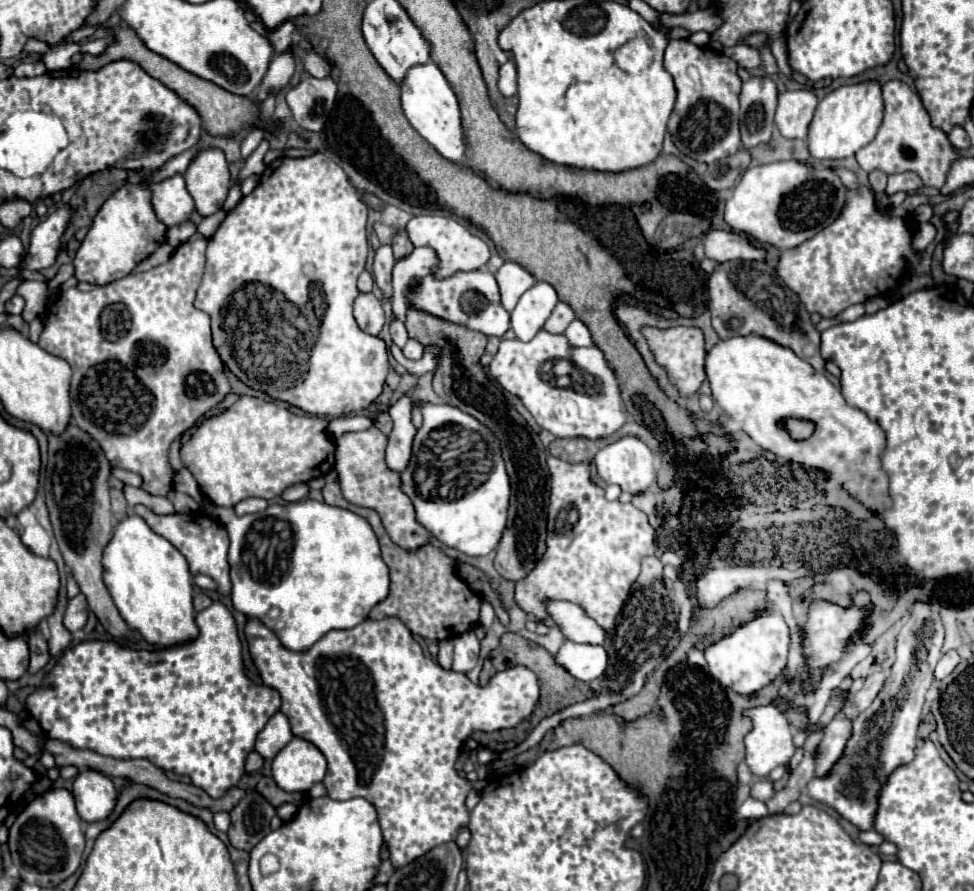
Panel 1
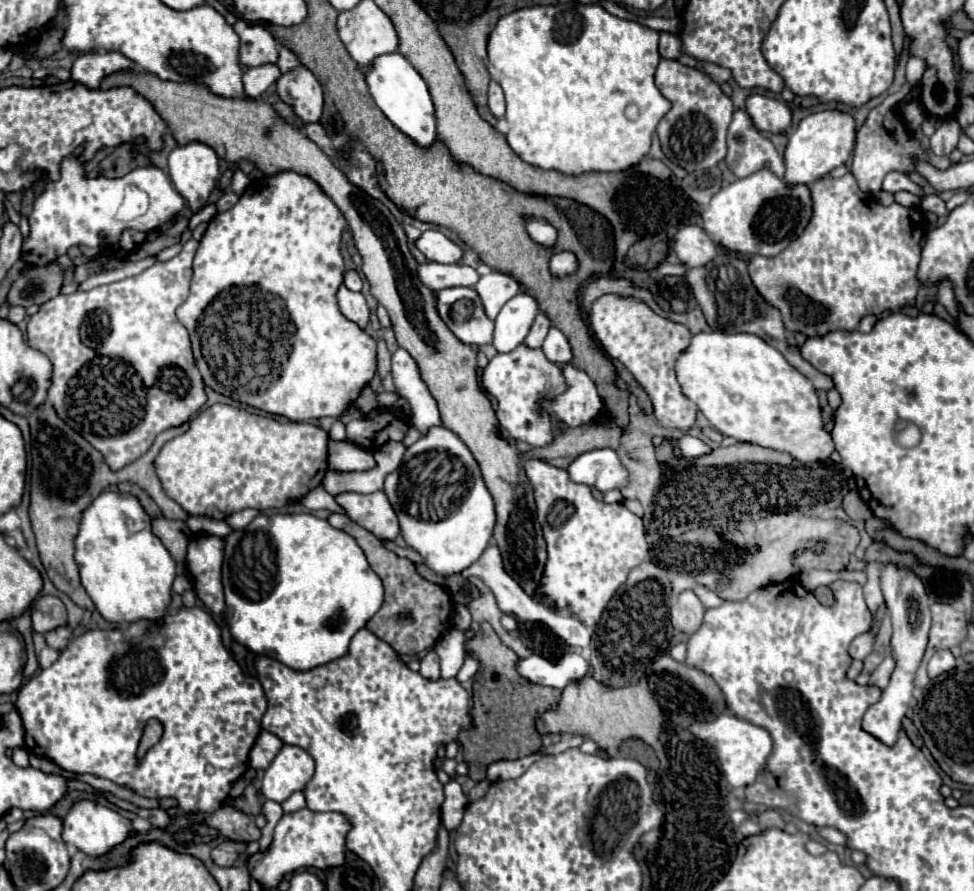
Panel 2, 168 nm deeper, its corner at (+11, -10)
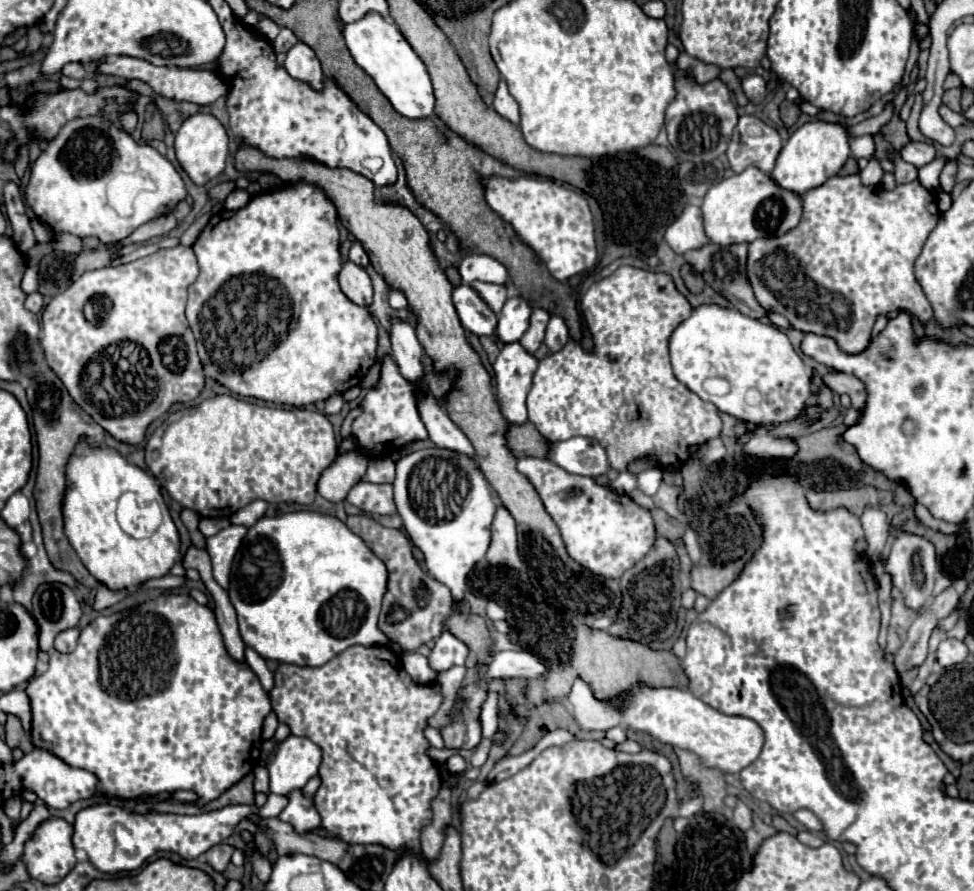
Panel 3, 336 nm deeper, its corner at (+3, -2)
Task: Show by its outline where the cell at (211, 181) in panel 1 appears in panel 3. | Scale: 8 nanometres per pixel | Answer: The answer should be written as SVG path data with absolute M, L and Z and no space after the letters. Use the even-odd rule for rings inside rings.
M196 113L190 119L186 119L186 123L182 123L180 131L176 133L176 157L182 165L182 169L188 173L188 177L196 183L196 185L208 185L212 179L216 179L222 171L224 171L224 163L228 157L228 133L226 129L220 125L220 121L210 115L210 113Z

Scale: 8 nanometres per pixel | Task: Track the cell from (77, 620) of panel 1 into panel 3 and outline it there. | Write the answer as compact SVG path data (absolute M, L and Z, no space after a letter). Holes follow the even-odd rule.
M72 627L72 629L66 629L66 631L56 635L54 649L60 651L60 653L68 653L68 651L72 651L76 647L76 643L78 643L78 629Z

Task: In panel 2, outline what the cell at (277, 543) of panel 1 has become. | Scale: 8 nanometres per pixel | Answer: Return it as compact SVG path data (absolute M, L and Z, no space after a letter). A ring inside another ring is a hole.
M308 513L258 515L246 529L232 531L226 521L188 517L186 525L198 535L216 535L226 541L222 585L226 595L226 623L234 641L252 653L276 659L290 669L308 671L348 653L350 639L380 609L384 589L370 569L364 551L348 533L334 529L326 519Z

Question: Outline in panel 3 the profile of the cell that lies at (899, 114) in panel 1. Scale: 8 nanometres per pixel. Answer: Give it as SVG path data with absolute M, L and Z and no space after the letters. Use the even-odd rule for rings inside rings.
M870 159L868 165L860 171L862 183L866 183L866 185L878 185L880 179L882 179L882 175L884 175L884 171L880 167L880 161L876 161L876 159Z

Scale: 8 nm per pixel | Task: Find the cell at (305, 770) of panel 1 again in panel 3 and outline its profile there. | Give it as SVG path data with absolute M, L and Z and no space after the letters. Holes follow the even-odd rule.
M290 735L284 739L268 763L270 791L288 795L290 791L302 789L308 779L316 777L322 751L308 737Z

